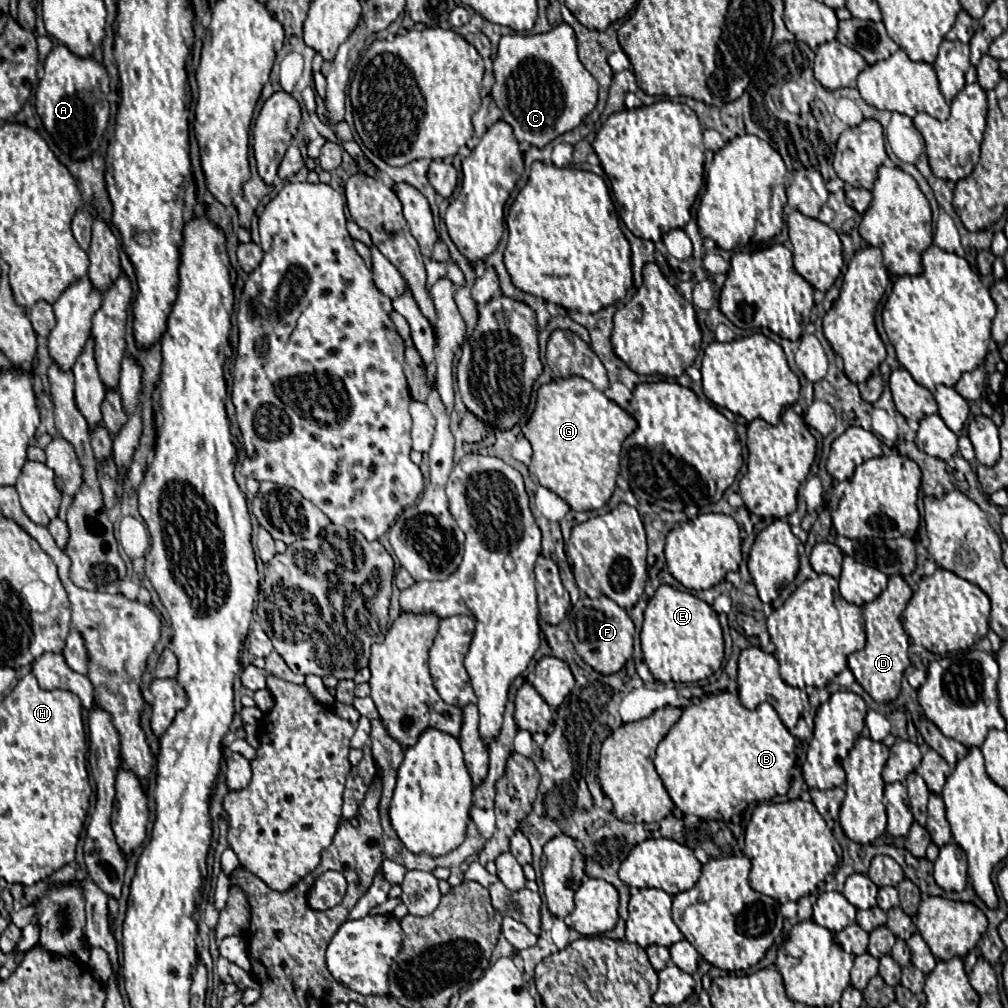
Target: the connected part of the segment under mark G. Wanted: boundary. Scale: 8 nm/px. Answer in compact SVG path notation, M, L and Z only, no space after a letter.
M578 375L554 379L536 393L536 407L522 427L534 455L530 473L538 483L556 491L574 511L596 511L616 489L622 441L636 429L636 421L610 401L590 381Z

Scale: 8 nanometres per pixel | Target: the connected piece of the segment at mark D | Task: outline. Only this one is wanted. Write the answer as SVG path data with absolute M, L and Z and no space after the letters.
M892 575L888 577L888 587L874 601L862 607L866 621L866 645L864 649L848 655L848 667L854 673L856 681L864 687L864 691L870 693L870 697L878 703L896 699L896 695L900 693L904 669L910 665L908 659L910 639L900 623L900 615L906 609L910 597L912 597L912 589L908 587L908 583L900 575Z

